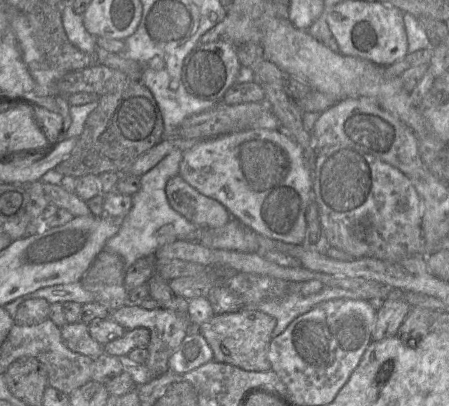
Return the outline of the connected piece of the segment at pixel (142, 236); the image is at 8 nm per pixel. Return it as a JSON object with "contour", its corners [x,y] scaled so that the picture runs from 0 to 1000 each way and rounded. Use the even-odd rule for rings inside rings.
{"contour":[[[390,367],[372,379],[356,399],[339,416],[312,436],[312,466],[294,483],[294,510],[290,520],[267,542],[265,569],[236,594],[232,616],[252,621],[272,633],[281,663],[298,650],[307,638],[325,631],[343,631],[347,616],[359,606],[394,591],[416,591],[419,584],[441,564],[474,564],[474,562],[441,562],[437,554],[419,544],[410,532],[381,512],[367,461],[376,441],[399,431],[399,406],[405,392],[408,372]]]}

